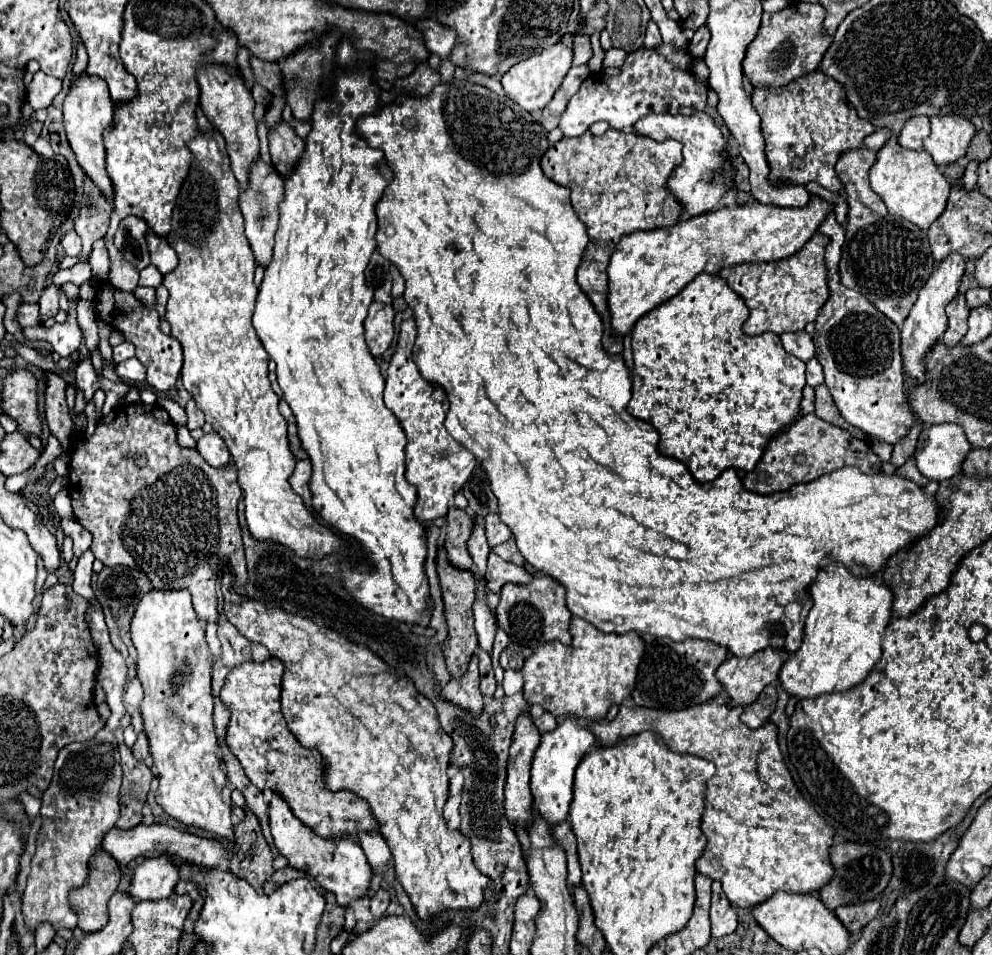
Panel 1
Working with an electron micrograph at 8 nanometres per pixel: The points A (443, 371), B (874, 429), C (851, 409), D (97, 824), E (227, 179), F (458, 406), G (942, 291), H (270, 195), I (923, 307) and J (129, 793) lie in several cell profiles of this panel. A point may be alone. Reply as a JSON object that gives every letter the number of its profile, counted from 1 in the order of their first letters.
{"A":1,"B":2,"C":2,"D":3,"E":4,"F":1,"G":5,"H":6,"I":5,"J":7}

